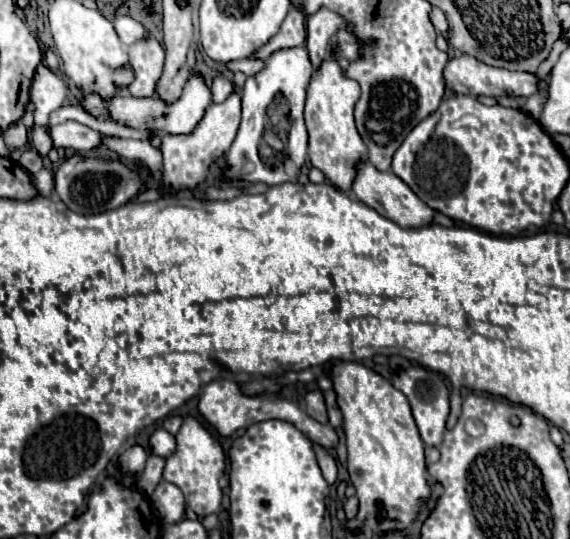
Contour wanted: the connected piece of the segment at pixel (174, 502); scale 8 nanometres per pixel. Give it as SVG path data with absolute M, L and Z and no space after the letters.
M159 482L149 496L153 510L161 522L179 522L185 518L185 500L181 490L171 482Z

